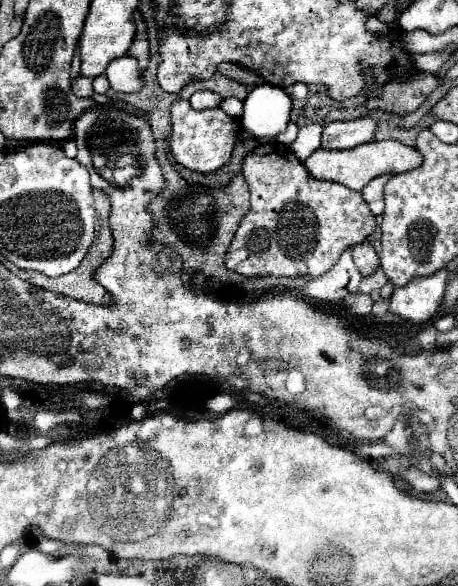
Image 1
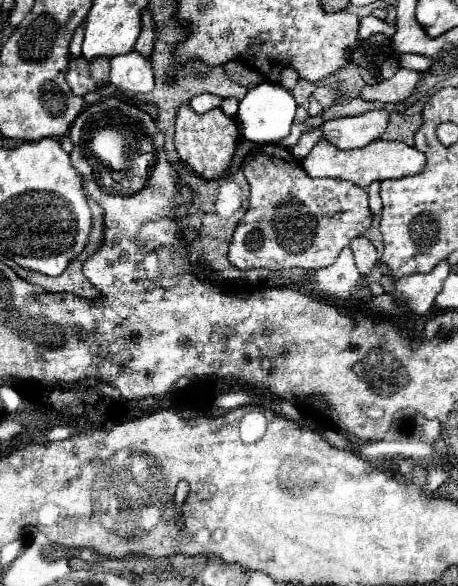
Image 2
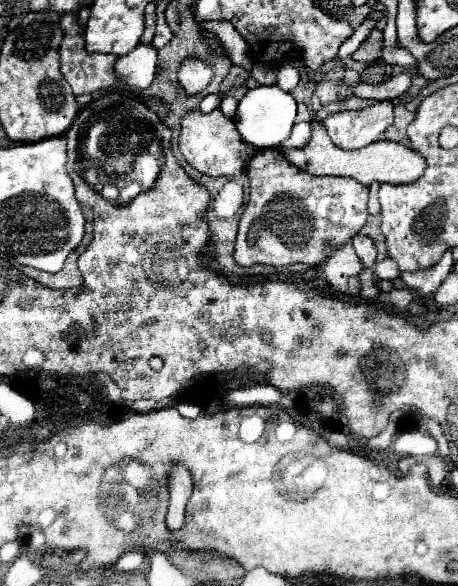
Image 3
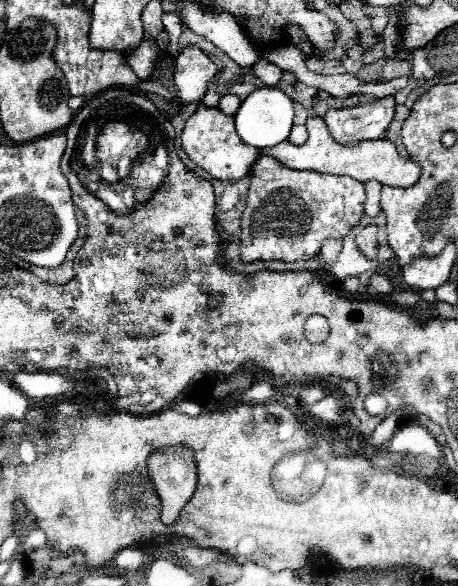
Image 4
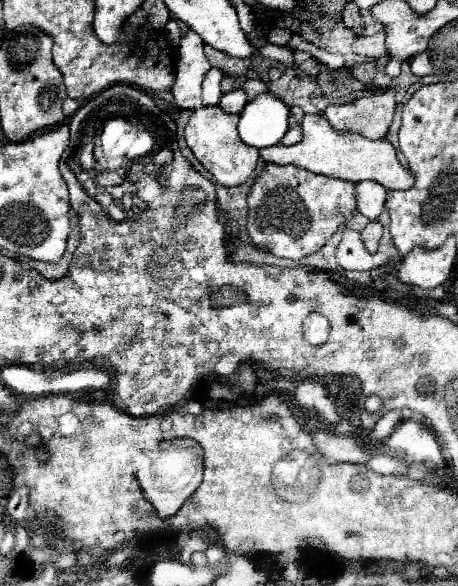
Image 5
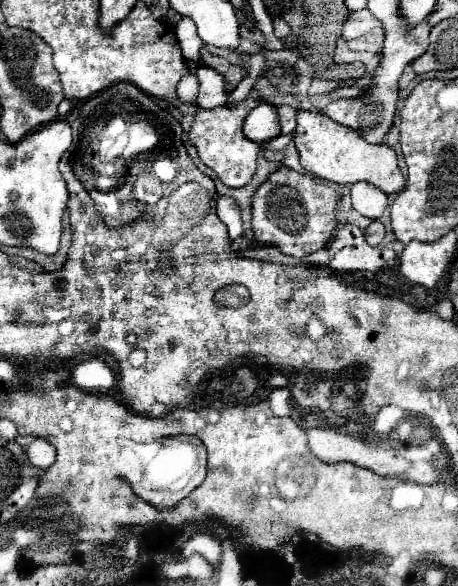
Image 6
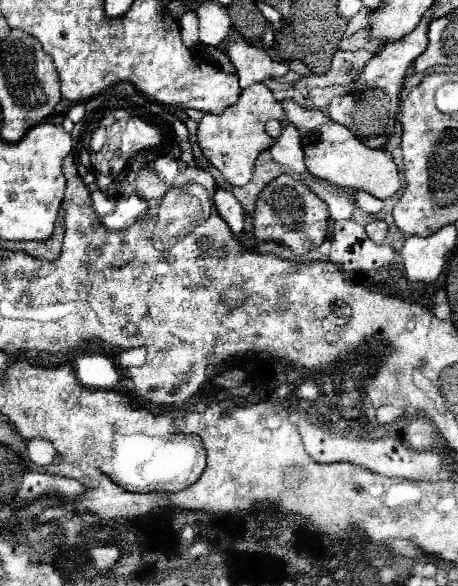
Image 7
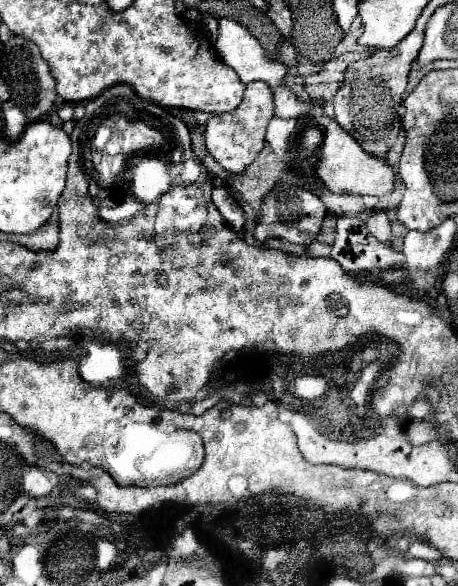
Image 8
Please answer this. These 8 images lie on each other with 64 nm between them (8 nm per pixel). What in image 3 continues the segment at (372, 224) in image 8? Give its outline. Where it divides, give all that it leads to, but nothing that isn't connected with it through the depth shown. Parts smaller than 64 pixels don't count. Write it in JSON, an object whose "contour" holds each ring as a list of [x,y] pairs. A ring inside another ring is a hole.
{"contour":[[[356,234],[352,238],[352,246],[356,250],[356,254],[360,256],[364,268],[372,268],[374,262],[376,262],[376,246],[374,246],[374,240],[370,236],[362,236],[362,234]]]}

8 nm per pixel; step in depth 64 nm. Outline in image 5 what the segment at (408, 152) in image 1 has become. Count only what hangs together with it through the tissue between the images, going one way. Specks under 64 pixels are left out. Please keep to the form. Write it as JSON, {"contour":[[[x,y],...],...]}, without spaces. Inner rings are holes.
{"contour":[[[304,114],[302,122],[302,140],[294,146],[272,146],[260,150],[260,158],[264,162],[274,164],[294,164],[304,170],[324,174],[328,178],[362,182],[374,180],[382,184],[386,190],[408,190],[412,186],[410,170],[404,170],[396,158],[396,150],[388,140],[366,140],[356,132],[334,130],[326,116],[322,114]]]}

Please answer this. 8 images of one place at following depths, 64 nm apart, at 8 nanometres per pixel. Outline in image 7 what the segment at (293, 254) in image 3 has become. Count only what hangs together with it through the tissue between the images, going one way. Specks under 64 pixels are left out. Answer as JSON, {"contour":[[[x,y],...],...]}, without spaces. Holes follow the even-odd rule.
{"contour":[[[286,174],[270,182],[256,202],[254,210],[256,240],[282,242],[290,246],[296,254],[306,254],[308,250],[320,246],[326,240],[326,228],[328,228],[328,206],[324,204],[324,200],[320,200],[312,190],[308,190],[304,184],[298,184]]]}

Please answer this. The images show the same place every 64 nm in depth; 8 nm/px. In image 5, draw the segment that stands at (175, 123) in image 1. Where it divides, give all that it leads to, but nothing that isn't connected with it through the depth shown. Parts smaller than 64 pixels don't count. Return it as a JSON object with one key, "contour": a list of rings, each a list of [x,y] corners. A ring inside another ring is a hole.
{"contour":[[[202,106],[194,110],[184,130],[186,144],[192,148],[194,156],[222,186],[242,186],[254,174],[256,162],[258,162],[258,150],[240,142],[240,136],[236,130],[238,120],[240,120],[240,114],[224,112],[220,106]]]}

